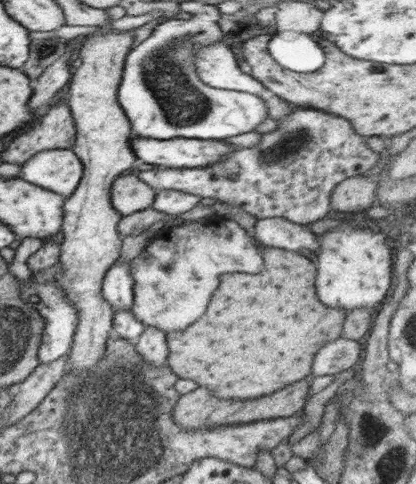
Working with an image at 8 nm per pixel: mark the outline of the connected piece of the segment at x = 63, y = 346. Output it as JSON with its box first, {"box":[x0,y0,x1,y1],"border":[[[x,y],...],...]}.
{"box":[20,265,77,364],"border":[[[60,265],[32,274],[32,282],[20,280],[21,298],[27,303],[34,301],[35,310],[44,320],[44,331],[37,352],[37,364],[48,364],[67,355],[73,345],[73,336],[77,328],[77,309],[65,301],[63,289],[57,287],[56,277],[60,277]]]}

